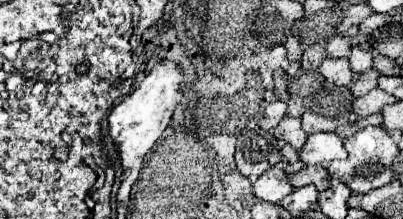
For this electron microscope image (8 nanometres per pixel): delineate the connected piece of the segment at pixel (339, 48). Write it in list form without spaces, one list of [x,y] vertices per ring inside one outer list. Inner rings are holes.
[[[334,35],[328,43],[326,43],[326,51],[330,57],[348,57],[352,51],[350,45],[350,37],[346,35]]]

